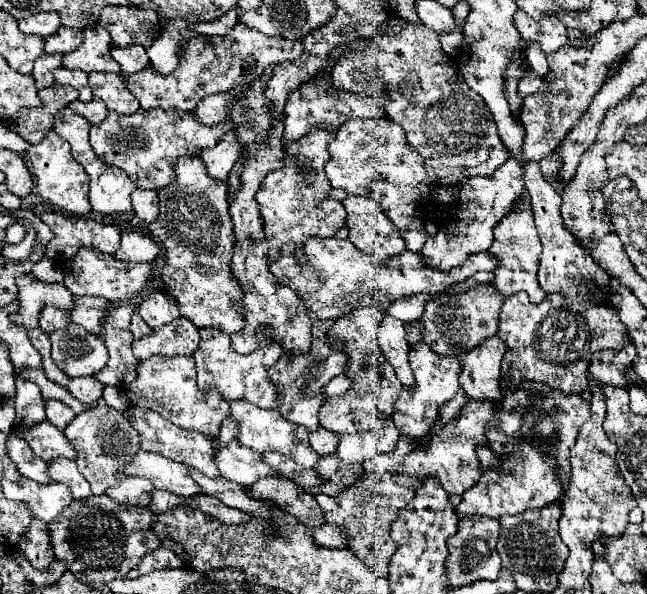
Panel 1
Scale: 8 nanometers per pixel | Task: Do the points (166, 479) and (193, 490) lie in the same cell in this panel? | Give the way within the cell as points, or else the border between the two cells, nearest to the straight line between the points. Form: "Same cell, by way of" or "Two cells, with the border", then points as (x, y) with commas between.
Same cell, by way of (168, 485)

